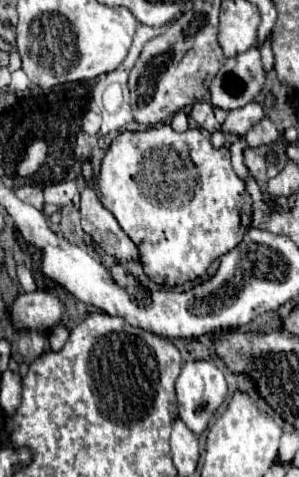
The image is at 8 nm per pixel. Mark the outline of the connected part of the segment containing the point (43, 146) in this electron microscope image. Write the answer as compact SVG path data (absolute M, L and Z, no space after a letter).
M35 141L33 145L29 145L29 149L25 153L25 159L17 167L17 173L21 177L29 177L45 163L45 159L47 159L47 143L45 141Z

